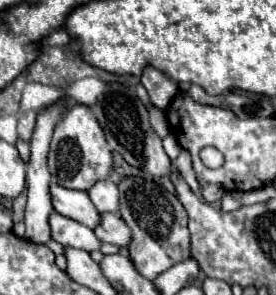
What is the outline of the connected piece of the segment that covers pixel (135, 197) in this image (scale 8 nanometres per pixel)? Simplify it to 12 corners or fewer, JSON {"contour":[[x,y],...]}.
{"contour":[[123,177],[129,257],[155,279],[191,257],[187,213],[155,179]]}

